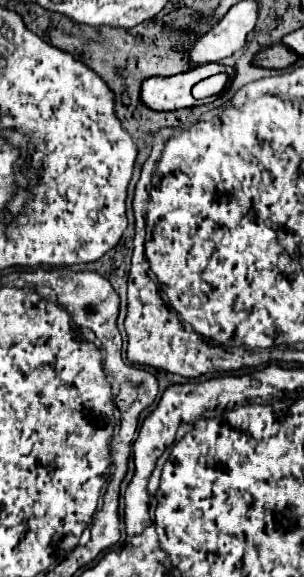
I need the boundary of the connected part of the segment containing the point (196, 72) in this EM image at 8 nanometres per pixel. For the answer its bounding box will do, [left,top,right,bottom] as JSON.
[140,63,232,111]

